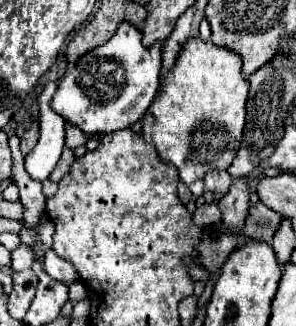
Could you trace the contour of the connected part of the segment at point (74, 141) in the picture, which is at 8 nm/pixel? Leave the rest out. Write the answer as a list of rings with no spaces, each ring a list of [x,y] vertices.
[[[66,122],[65,125],[65,145],[70,149],[75,149],[81,145],[85,145],[85,143],[92,138],[102,139],[104,137],[103,133],[98,133],[94,135],[89,135],[83,133],[77,127],[71,125],[70,123]]]

